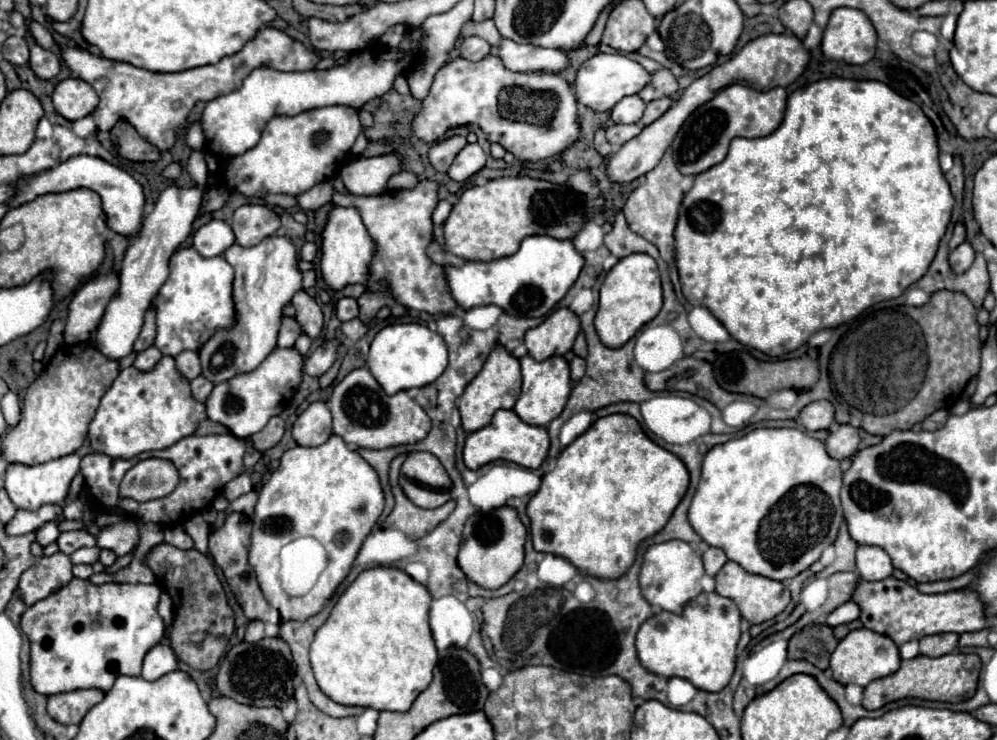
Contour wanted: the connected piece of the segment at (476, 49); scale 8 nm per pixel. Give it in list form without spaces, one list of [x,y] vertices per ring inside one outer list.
[[[477,36],[465,38],[463,44],[461,44],[461,56],[467,58],[467,60],[475,60],[477,62],[477,60],[485,58],[489,52],[491,52],[491,46],[483,38],[477,38]]]

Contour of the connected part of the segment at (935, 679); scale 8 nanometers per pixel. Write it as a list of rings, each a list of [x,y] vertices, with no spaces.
[[[951,652],[951,654],[943,654],[939,658],[917,656],[911,660],[903,660],[901,668],[895,674],[873,680],[871,684],[867,684],[861,704],[867,710],[877,710],[877,708],[881,708],[889,702],[901,700],[901,698],[921,698],[921,700],[935,700],[935,702],[961,702],[961,700],[973,698],[979,672],[981,672],[981,660],[977,654]]]

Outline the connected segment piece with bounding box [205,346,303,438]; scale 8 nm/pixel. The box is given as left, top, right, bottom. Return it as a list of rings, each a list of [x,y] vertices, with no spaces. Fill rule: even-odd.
[[[291,346],[291,348],[275,348],[255,370],[241,372],[239,376],[233,376],[231,380],[227,380],[223,384],[215,384],[211,396],[205,402],[207,416],[211,420],[227,426],[237,438],[249,438],[249,436],[257,434],[267,424],[267,420],[271,416],[277,416],[277,414],[281,414],[287,408],[287,404],[295,396],[301,380],[303,380],[303,356],[297,352],[297,348],[295,346]],[[229,404],[235,404],[237,408],[232,409],[229,407]]]

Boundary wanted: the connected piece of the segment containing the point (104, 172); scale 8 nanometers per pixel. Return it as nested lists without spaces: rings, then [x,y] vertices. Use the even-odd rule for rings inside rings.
[[[87,154],[71,156],[69,160],[59,162],[55,168],[47,168],[43,172],[37,172],[35,176],[23,176],[17,182],[9,182],[9,188],[11,188],[11,206],[21,206],[33,200],[35,196],[41,196],[47,192],[67,192],[75,188],[89,188],[101,196],[103,210],[107,216],[105,222],[111,230],[123,236],[137,236],[141,230],[141,214],[145,204],[143,188],[125,170],[95,156],[87,156]]]

